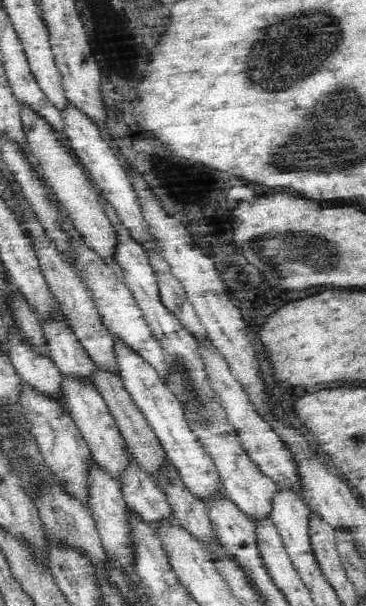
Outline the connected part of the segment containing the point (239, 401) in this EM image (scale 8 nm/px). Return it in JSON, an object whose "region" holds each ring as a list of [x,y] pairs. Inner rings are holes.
{"region":[[[206,333],[204,336],[194,334],[194,337],[196,339],[196,352],[202,360],[202,367],[206,372],[208,384],[210,384],[212,392],[216,393],[220,406],[226,412],[227,421],[232,424],[234,433],[243,445],[248,459],[256,464],[262,475],[276,484],[278,490],[292,492],[298,500],[302,500],[307,506],[307,499],[305,499],[307,491],[305,491],[301,482],[299,463],[295,458],[294,450],[290,449],[289,443],[286,443],[286,440],[282,439],[280,434],[273,430],[271,423],[266,421],[254,408],[254,405],[250,402],[250,397],[242,388],[242,384],[232,375],[227,359],[219,352],[208,335]]]}

